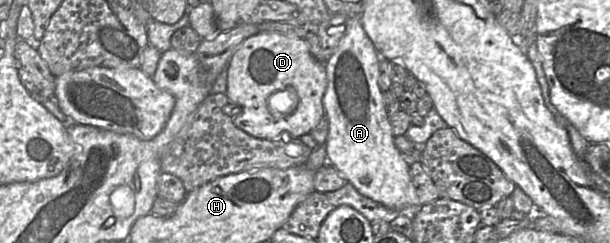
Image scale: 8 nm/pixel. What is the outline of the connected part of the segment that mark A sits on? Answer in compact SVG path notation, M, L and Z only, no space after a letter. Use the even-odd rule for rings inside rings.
M349 16L345 25L345 34L336 51L325 62L328 86L323 96L323 107L329 122L329 131L324 146L328 163L361 195L400 213L410 213L413 216L420 208L419 202L411 182L411 165L395 146L395 137L384 106L383 92L379 87L379 52L367 36L359 16ZM364 177L369 179L368 184L362 182Z

